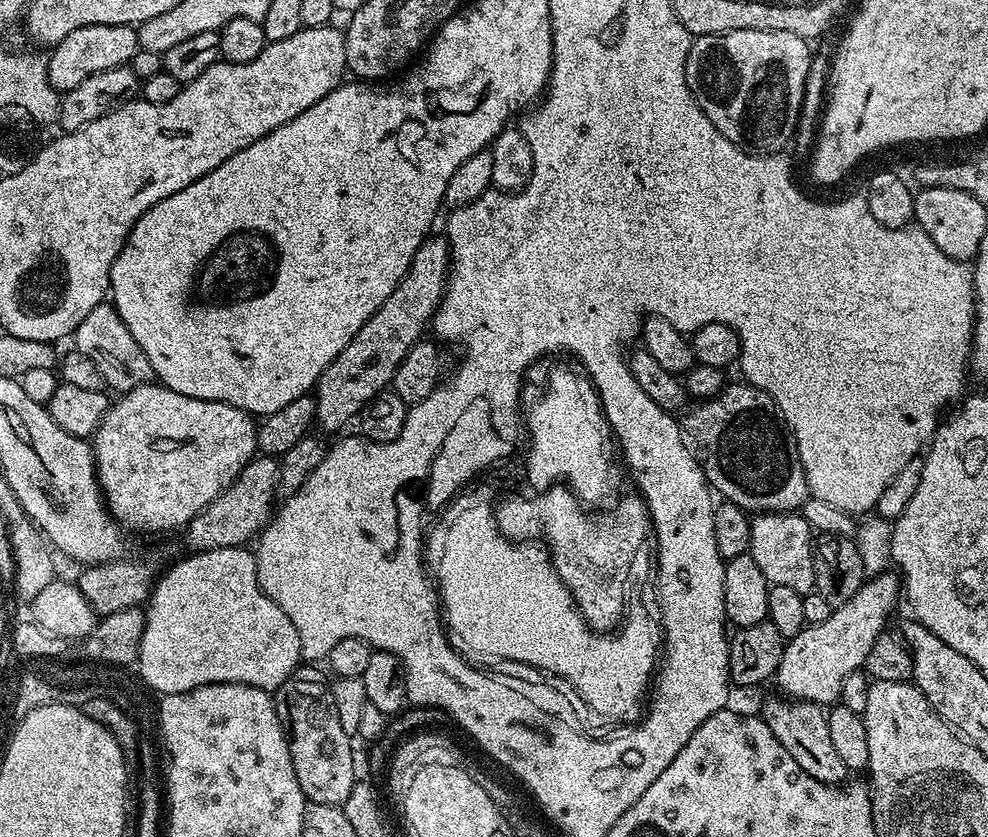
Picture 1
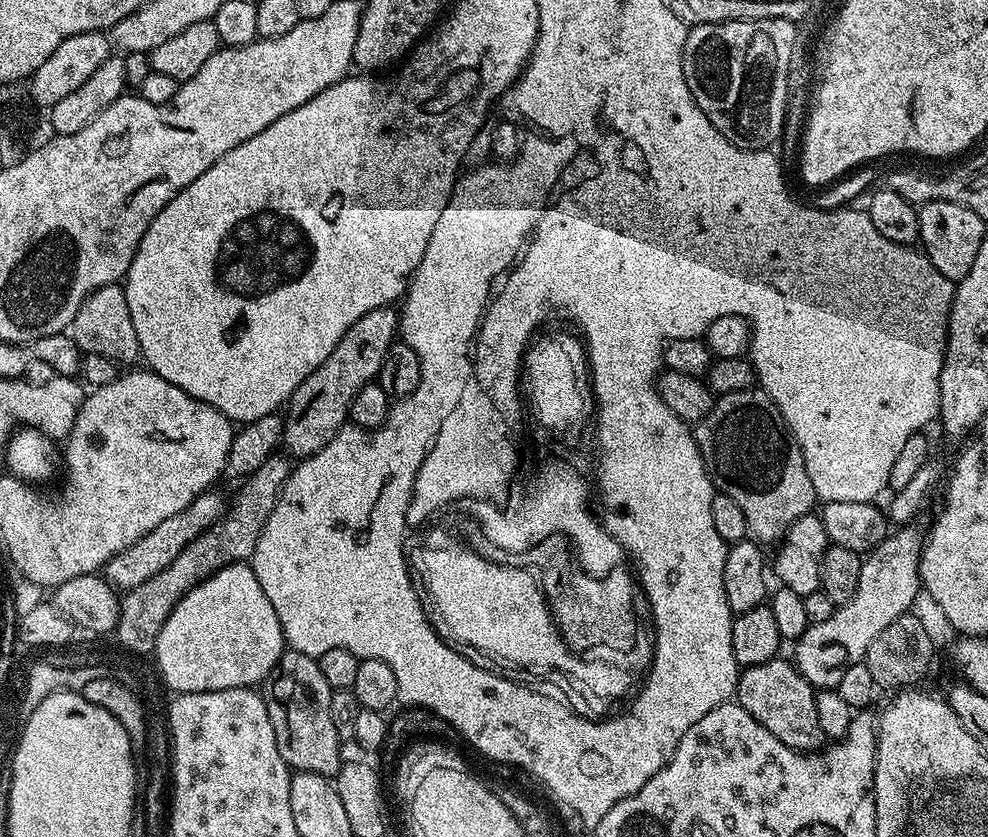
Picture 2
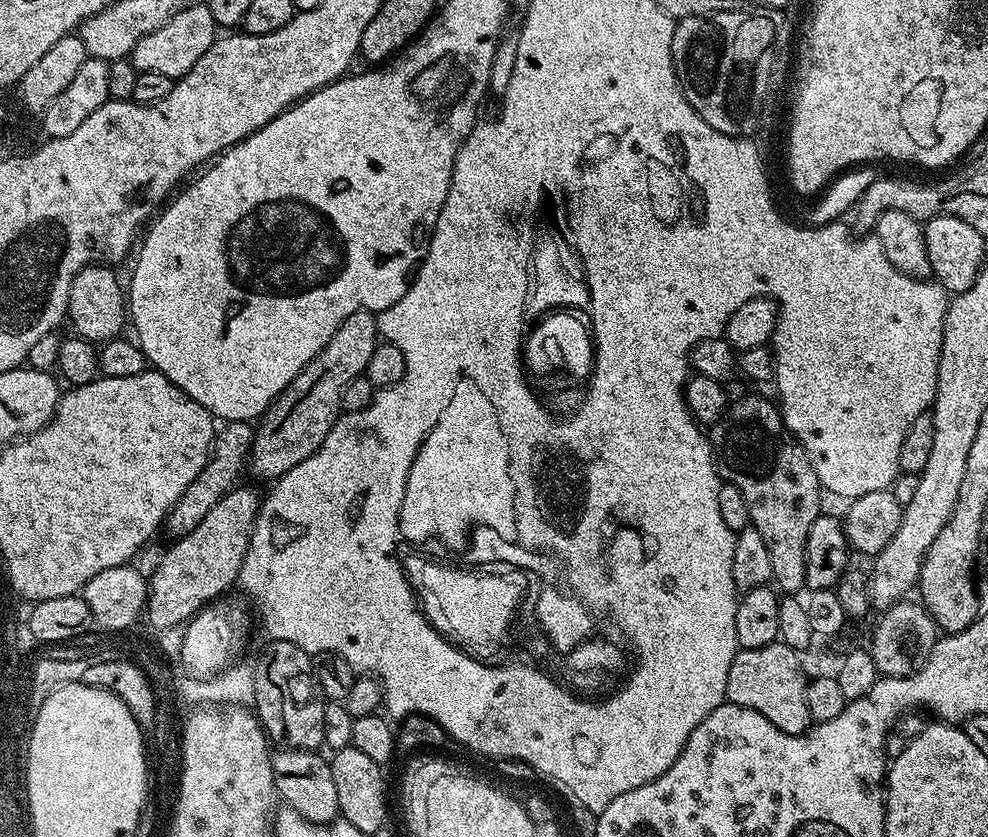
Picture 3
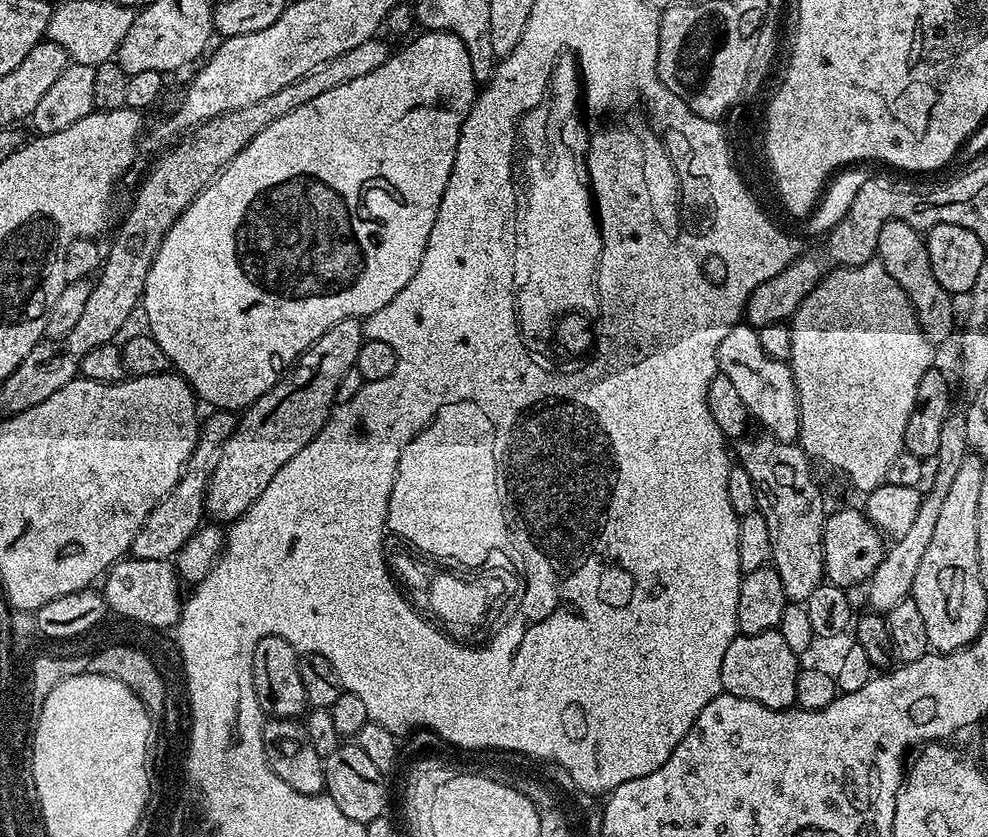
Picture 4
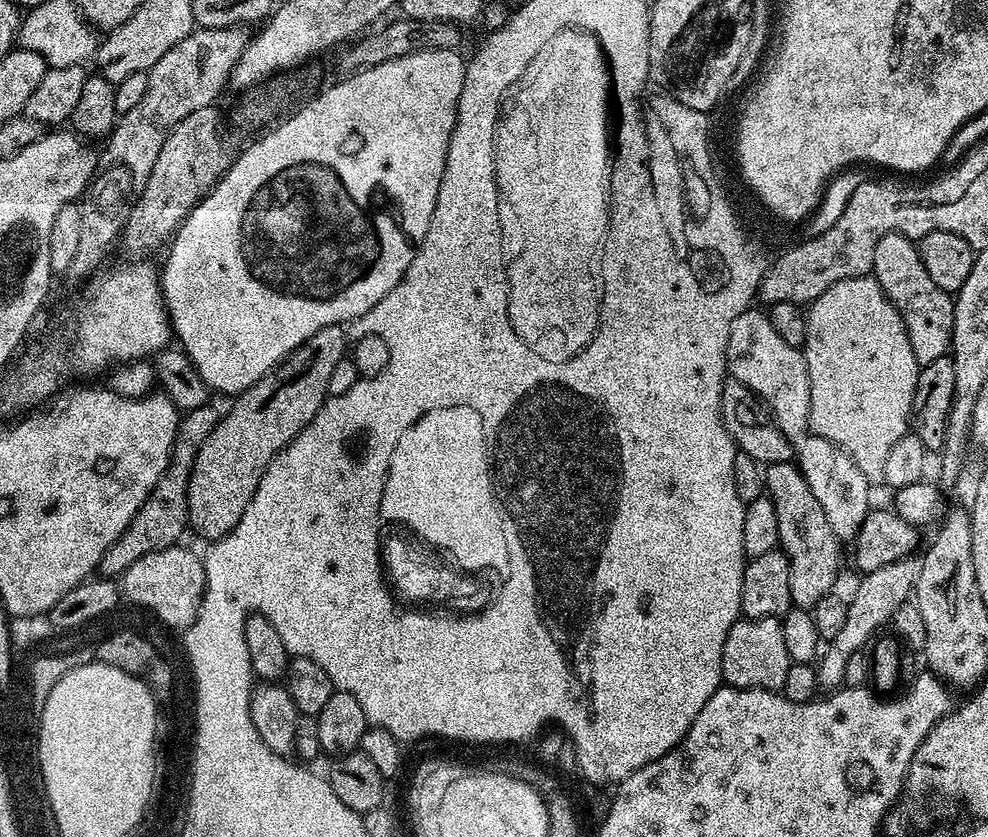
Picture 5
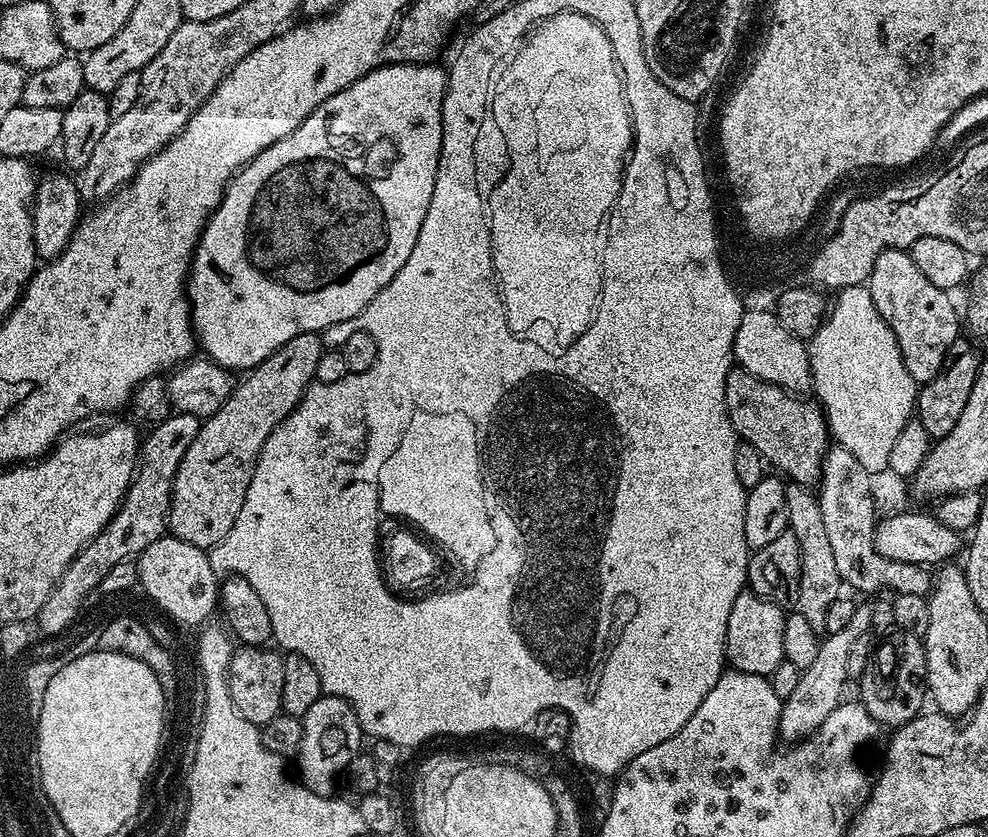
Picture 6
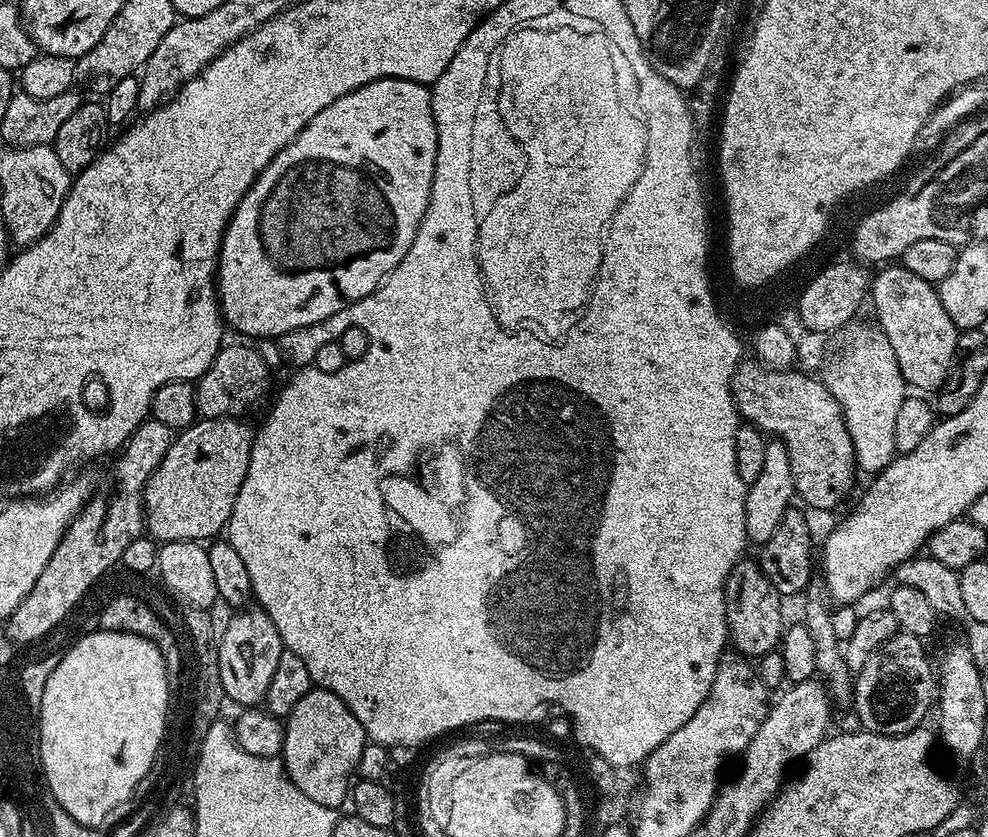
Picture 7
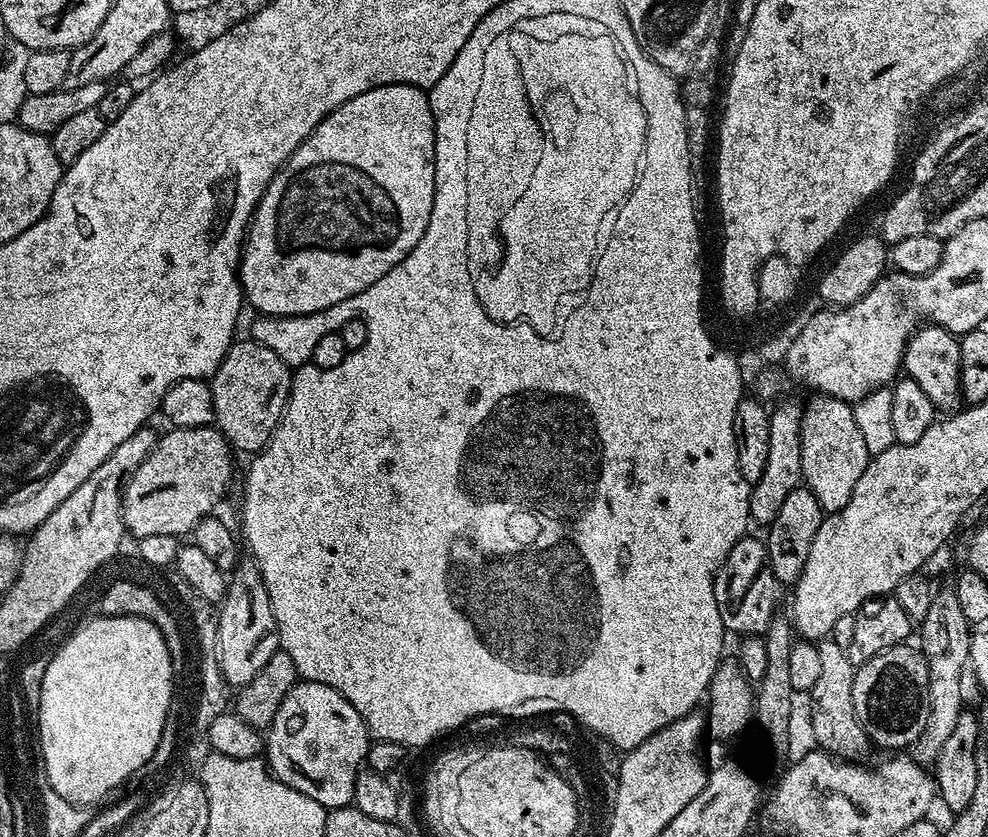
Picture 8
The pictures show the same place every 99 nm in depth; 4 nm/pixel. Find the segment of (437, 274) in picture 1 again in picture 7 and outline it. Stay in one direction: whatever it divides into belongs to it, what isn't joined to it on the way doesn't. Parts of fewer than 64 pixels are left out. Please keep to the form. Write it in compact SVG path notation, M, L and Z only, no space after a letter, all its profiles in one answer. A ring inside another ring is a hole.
M200 418L173 439L170 450L166 450L162 462L148 475L148 480L144 483L144 519L147 535L151 539L157 542L208 542L227 529L234 502L238 498L238 490L242 490L242 482L250 466L254 428L243 424L244 422L240 418Z

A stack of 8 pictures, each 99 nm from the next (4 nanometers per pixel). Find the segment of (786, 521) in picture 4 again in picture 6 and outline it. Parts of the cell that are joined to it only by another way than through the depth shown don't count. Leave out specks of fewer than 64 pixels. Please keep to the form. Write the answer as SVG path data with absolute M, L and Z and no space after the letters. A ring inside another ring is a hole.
M789 483L786 487L786 510L788 511L788 531L794 534L794 538L798 538L798 554L802 558L802 574L798 582L798 598L794 608L802 614L802 618L806 618L806 622L810 622L810 626L814 626L816 632L823 633L826 626L826 610L830 610L832 603L841 599L842 581L838 574L838 566L834 562L834 549L830 546L830 537L826 534L826 525L822 519L817 493L811 487Z

